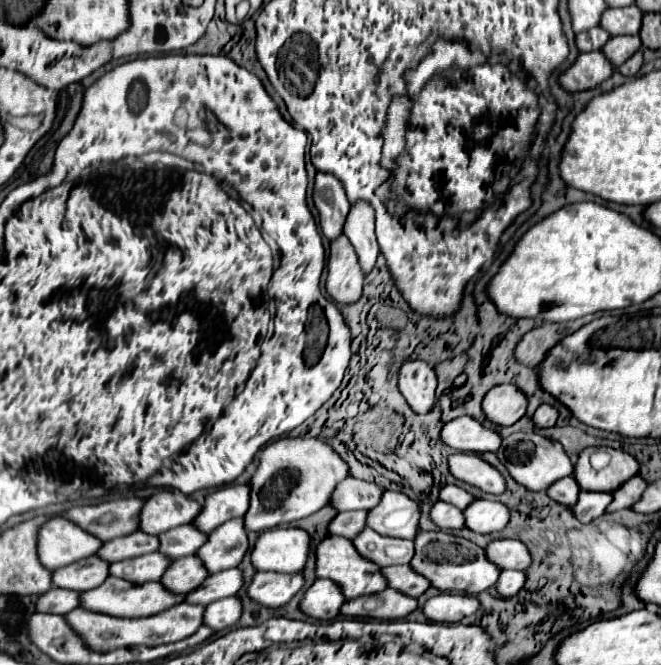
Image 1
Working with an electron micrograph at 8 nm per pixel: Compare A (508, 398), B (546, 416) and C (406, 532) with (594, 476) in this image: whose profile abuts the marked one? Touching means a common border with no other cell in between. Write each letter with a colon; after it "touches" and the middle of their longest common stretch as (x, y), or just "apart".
A: apart
B: apart
C: apart

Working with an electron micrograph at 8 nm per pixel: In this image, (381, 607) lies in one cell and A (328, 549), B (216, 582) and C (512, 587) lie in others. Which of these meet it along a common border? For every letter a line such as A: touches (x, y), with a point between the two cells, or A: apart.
A: touches (368, 593)
B: apart
C: apart

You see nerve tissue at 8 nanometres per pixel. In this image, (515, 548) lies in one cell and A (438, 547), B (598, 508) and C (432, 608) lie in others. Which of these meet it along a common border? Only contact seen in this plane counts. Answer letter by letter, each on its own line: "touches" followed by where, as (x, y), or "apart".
A: touches (492, 559)
B: apart
C: apart

